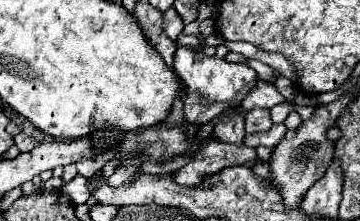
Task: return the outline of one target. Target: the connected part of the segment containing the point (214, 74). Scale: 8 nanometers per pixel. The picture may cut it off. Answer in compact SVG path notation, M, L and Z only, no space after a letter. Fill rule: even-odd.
M184 45L176 47L174 71L186 85L186 97L184 97L186 119L190 119L190 123L202 123L202 125L218 117L218 113L224 113L230 107L240 105L258 79L256 71L248 65L228 63L226 59L218 59L218 57L206 57L202 49L196 51Z

